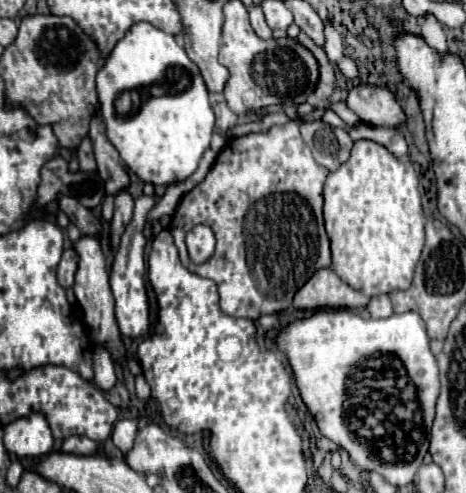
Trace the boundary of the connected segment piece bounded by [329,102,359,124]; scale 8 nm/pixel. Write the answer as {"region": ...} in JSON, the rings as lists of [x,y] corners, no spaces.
{"region":[[[331,102],[329,104],[329,110],[333,110],[341,120],[345,120],[347,124],[357,124],[359,122],[359,118],[343,104],[343,102]]]}

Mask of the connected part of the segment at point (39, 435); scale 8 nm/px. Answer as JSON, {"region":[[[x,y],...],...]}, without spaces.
{"region":[[[35,412],[25,418],[17,418],[5,428],[3,442],[7,452],[25,456],[45,456],[53,448],[53,436],[43,414]]]}

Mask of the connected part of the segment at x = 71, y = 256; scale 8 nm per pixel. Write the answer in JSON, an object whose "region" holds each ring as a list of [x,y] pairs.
{"region":[[[67,248],[61,256],[59,266],[57,266],[57,282],[63,288],[71,288],[73,278],[75,278],[75,270],[77,270],[77,254],[73,252],[73,248]]]}

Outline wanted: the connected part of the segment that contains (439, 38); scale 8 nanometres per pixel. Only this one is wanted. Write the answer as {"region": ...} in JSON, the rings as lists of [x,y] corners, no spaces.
{"region":[[[425,16],[421,30],[423,30],[425,42],[427,42],[437,54],[445,54],[445,50],[447,50],[447,36],[445,36],[441,24],[439,24],[433,16]]]}

